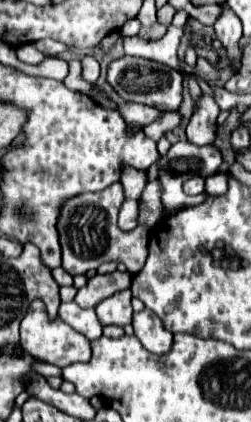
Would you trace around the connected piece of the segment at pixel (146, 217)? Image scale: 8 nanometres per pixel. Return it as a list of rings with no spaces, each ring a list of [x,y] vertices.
[[[156,180],[148,182],[138,204],[138,224],[152,228],[162,218],[162,202],[160,202],[160,186]]]

